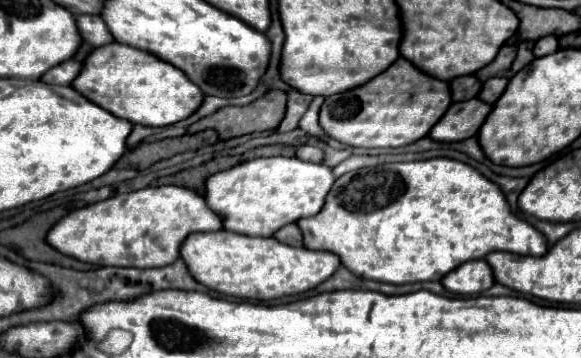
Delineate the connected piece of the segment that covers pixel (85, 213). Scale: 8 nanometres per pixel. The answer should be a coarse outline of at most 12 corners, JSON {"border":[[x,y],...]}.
{"border":[[157,186],[69,212],[47,232],[95,266],[157,268],[221,228],[193,190]]}

